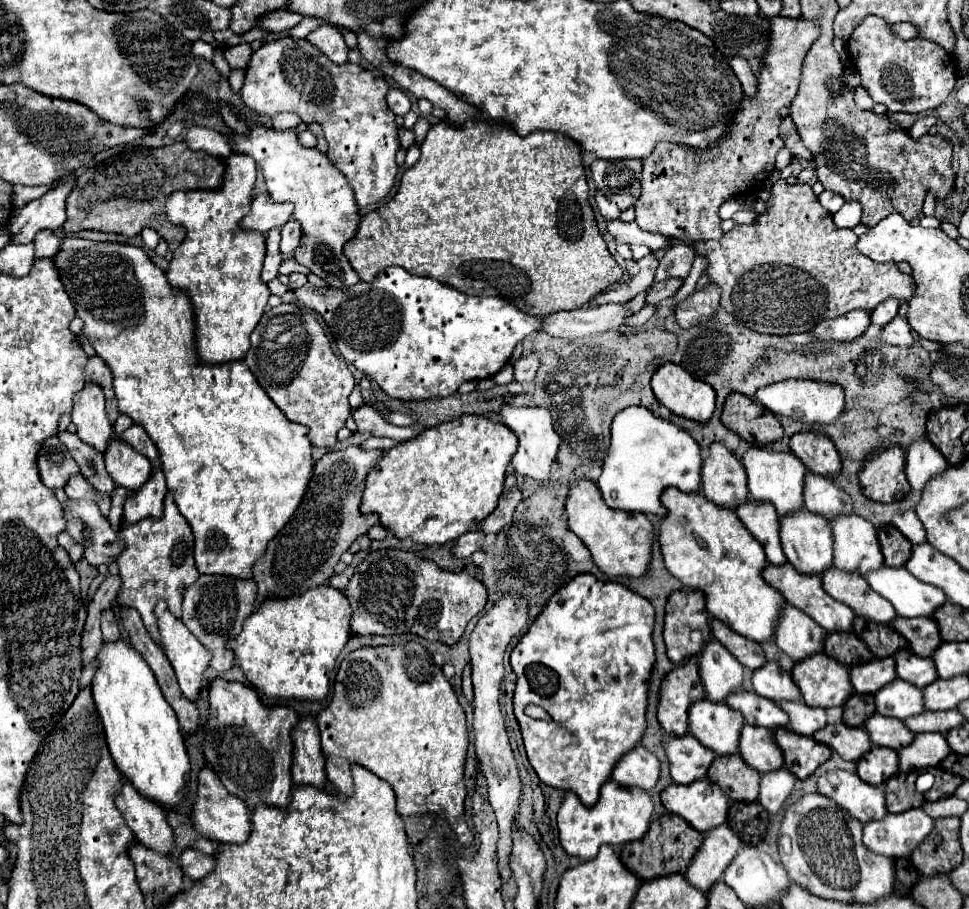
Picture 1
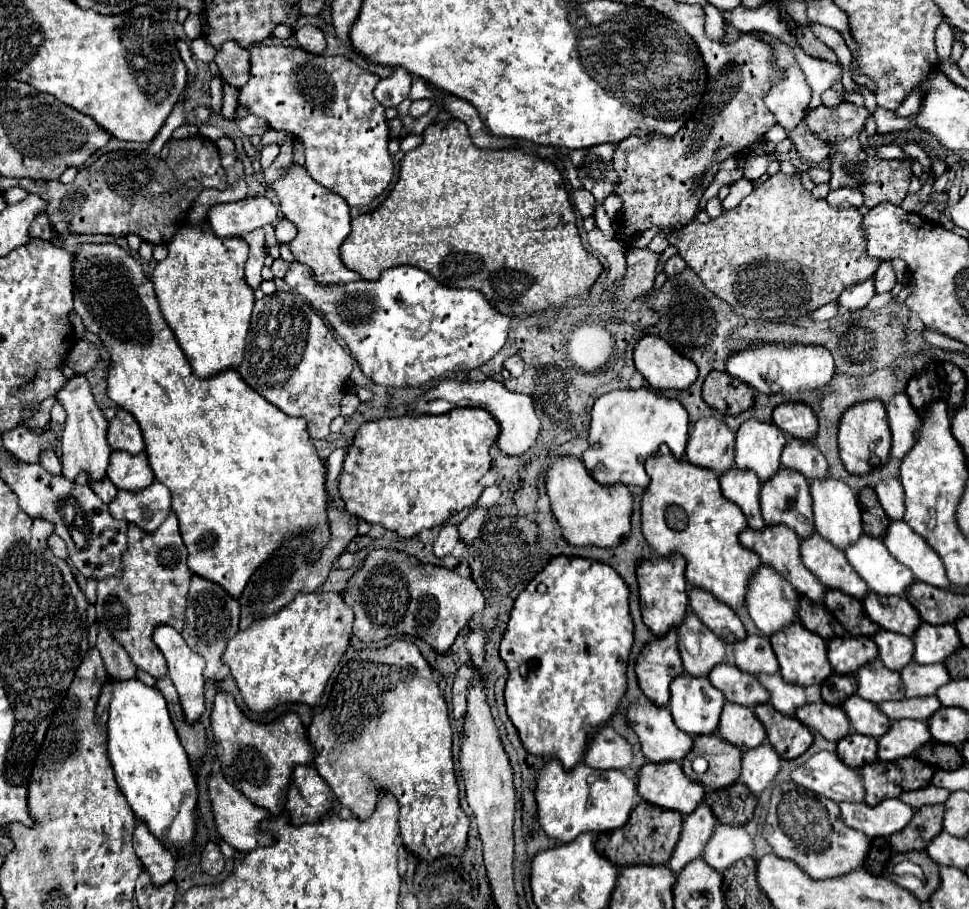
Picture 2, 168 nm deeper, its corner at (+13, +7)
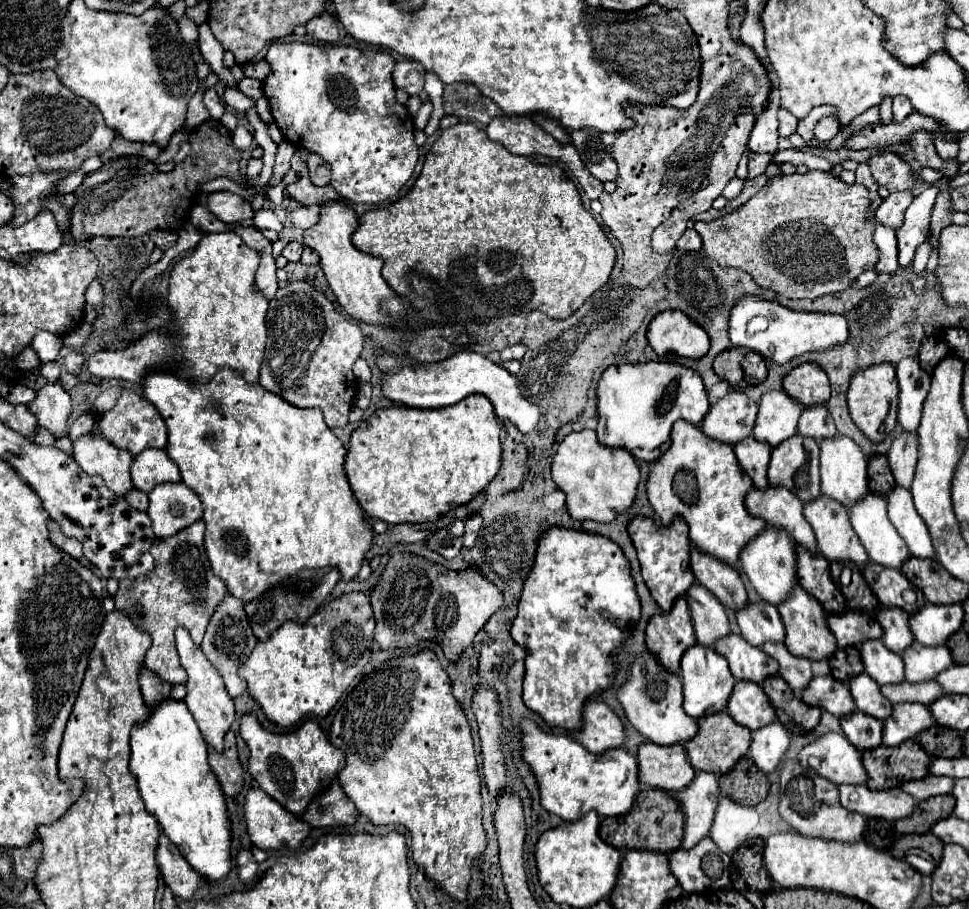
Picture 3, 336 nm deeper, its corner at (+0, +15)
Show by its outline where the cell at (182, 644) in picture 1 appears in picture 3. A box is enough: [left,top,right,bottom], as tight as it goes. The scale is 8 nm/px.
[175,627,235,751]

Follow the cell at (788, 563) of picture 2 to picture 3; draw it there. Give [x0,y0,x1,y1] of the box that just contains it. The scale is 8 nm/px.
[745,485,817,553]

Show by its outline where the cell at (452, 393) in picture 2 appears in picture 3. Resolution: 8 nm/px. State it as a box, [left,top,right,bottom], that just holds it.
[381,351,539,433]

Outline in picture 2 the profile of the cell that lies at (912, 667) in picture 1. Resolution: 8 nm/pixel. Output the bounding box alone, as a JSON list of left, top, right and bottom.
[872,629,914,671]

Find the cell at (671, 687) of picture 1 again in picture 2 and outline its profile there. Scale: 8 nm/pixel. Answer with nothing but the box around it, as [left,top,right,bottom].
[636,629,684,707]

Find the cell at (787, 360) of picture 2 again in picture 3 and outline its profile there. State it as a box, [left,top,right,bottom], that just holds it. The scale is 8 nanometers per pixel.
[729,295,849,365]

